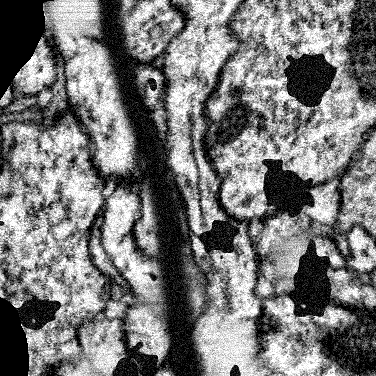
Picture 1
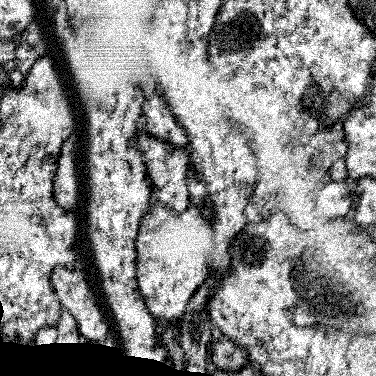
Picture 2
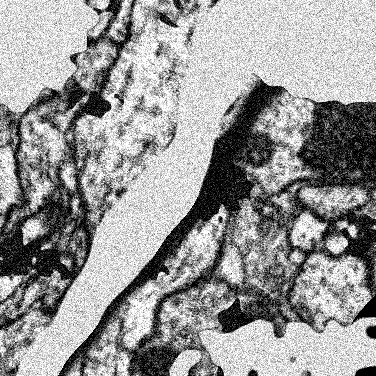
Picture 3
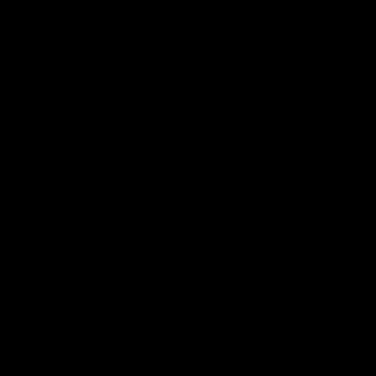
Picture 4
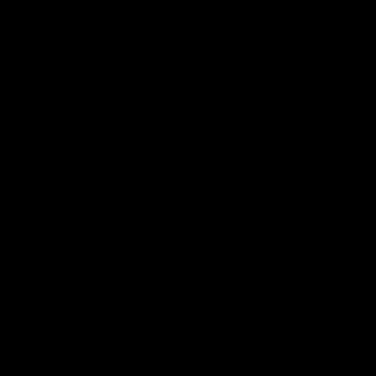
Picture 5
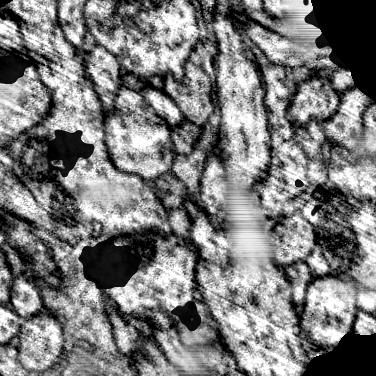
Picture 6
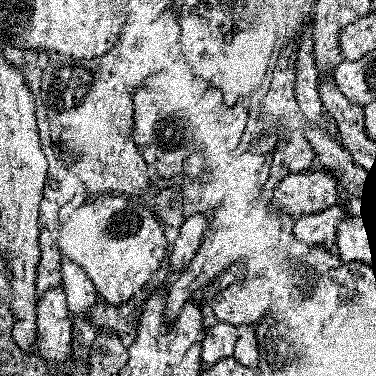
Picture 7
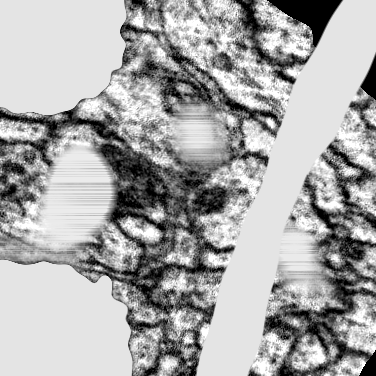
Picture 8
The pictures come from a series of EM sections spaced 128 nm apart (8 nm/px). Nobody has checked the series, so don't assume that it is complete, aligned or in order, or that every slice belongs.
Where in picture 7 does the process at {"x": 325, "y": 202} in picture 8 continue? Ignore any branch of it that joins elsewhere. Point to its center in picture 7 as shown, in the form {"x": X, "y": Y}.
{"x": 82, "y": 294}

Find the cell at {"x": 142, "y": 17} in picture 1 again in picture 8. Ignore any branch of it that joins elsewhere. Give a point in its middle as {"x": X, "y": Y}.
{"x": 21, "y": 196}

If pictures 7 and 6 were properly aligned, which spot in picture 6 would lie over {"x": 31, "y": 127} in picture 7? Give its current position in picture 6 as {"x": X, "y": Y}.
{"x": 15, "y": 207}

